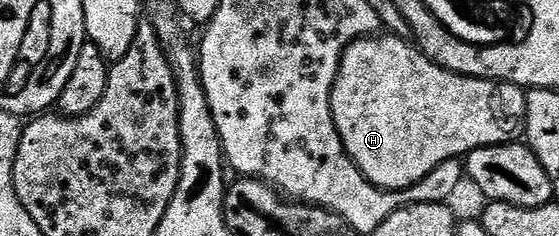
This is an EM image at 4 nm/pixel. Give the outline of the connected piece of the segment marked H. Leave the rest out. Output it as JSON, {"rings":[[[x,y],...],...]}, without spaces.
{"rings":[[[371,35],[353,41],[342,53],[342,62],[338,68],[338,78],[332,87],[332,115],[336,123],[336,131],[344,143],[346,153],[358,165],[358,169],[373,185],[379,189],[410,189],[420,179],[428,175],[440,163],[465,158],[467,153],[489,145],[509,145],[517,142],[526,131],[526,95],[527,90],[518,85],[503,85],[497,81],[485,81],[475,77],[456,75],[452,71],[444,71],[444,67],[436,67],[410,41],[389,35]]]}

